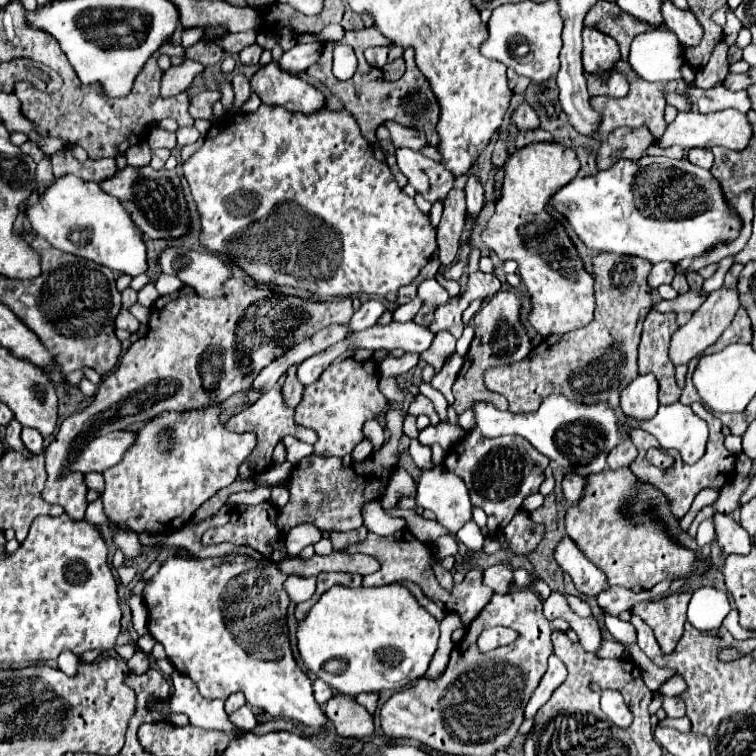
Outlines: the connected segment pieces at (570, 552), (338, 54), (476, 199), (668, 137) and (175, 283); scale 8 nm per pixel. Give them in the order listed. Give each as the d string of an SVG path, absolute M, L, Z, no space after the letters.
M562 538L554 550L554 560L558 562L558 566L568 572L576 584L576 588L586 594L586 596L596 596L598 592L608 588L606 576L600 572L600 568L588 560L582 550L578 548L578 544L574 544L574 540L570 538Z
M324 40L322 44L324 44L324 46L326 46L326 44L332 44L334 76L336 76L338 80L348 80L348 78L356 72L356 54L354 54L352 46L338 44L338 42L328 42L328 40Z
M470 174L464 190L466 190L466 202L468 202L468 216L472 216L480 212L482 202L484 202L484 188L482 188L480 178L476 174Z
M720 110L720 112L712 112L712 114L700 114L700 112L678 112L678 116L674 118L674 122L668 124L666 132L660 138L654 138L654 146L660 148L712 148L712 146L724 146L730 150L742 150L746 148L750 140L750 122L746 120L746 116L738 110Z
M160 274L160 278L156 280L156 290L162 294L162 296L166 296L166 294L172 294L172 292L176 292L176 290L180 290L184 284L180 282L180 280L176 280L176 276L168 276L168 274Z

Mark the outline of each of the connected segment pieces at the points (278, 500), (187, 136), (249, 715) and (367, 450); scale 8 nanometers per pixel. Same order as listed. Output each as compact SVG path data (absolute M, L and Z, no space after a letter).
M274 486L272 488L272 496L270 496L270 502L274 502L278 508L282 508L290 498L290 492L286 486Z
M190 126L190 128L178 128L176 136L178 136L178 146L184 146L184 144L194 144L200 138L200 132L194 126Z
M242 706L240 710L236 710L234 714L230 714L230 720L238 726L238 728L244 728L244 730L254 730L258 726L258 720L254 716L254 712L248 708L248 706Z
M362 440L354 450L352 450L352 464L364 462L372 454L372 444L368 440Z

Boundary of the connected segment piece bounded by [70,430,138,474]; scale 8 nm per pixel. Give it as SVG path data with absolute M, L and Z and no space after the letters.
M118 430L110 432L106 436L100 436L86 444L86 450L82 450L82 456L70 466L74 472L104 472L106 468L118 464L126 450L136 442L134 430Z

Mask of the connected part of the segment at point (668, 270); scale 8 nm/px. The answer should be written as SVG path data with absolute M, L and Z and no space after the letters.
M666 262L656 264L656 266L652 266L652 272L648 276L648 284L650 284L650 288L658 288L660 284L670 284L674 274L676 274L674 264L666 264Z

